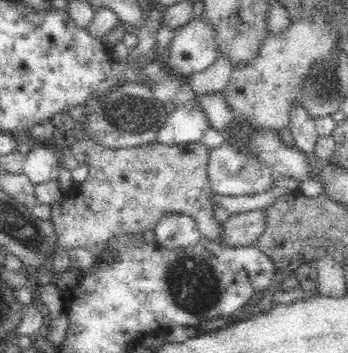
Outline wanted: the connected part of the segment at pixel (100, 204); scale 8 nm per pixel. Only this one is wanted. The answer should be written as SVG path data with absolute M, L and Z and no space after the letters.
M73 138L68 141L68 147L72 151L72 155L74 158L82 163L85 163L88 167L88 176L86 179L79 183L75 182L67 191L64 191L64 200L61 204L57 204L56 206L51 206L51 222L55 224L55 230L57 230L57 235L59 237L58 245L60 248L63 248L67 251L67 253L74 254L77 251L86 252L90 254L92 259L97 259L98 255L102 252L107 251L107 245L114 239L119 238L121 233L132 233L133 236L142 236L142 233L145 231L149 231L153 229L157 222L169 213L178 213L187 215L192 217L198 225L200 232L202 233L202 237L208 238L209 240L219 241L219 237L223 237L220 235L221 233L221 224L215 218L213 218L213 210L214 208L209 201L209 197L211 197L213 193L213 188L211 188L211 184L209 183L209 178L207 177L207 165L209 165L209 151L203 142L195 142L195 143L184 143L183 145L161 145L160 143L156 143L155 141L149 142L146 144L141 144L138 146L117 148L117 149L107 149L98 143L95 143L92 138Z

